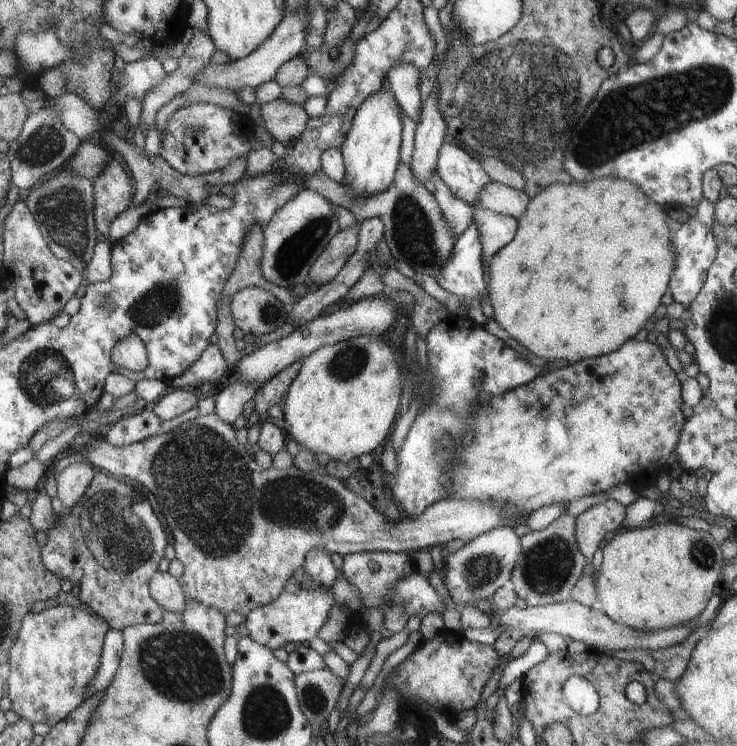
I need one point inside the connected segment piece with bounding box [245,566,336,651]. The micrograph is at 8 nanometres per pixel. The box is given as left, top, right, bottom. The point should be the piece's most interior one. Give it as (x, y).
(297, 615)

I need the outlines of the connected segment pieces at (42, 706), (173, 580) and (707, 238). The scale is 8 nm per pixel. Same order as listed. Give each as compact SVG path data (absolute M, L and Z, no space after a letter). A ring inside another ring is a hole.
M57 605L42 613L30 613L22 627L21 638L13 648L11 664L6 669L14 701L13 710L33 723L43 722L51 727L68 718L88 698L87 692L98 674L101 652L109 629L107 620L87 606Z
M158 571L156 575L153 575L152 595L164 611L179 613L187 606L187 598L181 581L168 571Z
M696 216L691 217L688 225L679 224L678 221L671 219L669 224L671 226L671 240L674 240L677 250L677 258L675 259L677 268L673 272L673 278L670 279L670 294L676 303L688 308L706 280L707 270L713 265L716 258L719 242L714 238L712 230L700 223Z

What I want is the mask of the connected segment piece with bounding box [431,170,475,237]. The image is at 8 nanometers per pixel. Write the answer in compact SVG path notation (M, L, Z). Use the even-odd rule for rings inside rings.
M437 170L433 173L431 180L436 186L434 196L443 212L447 227L456 237L464 235L466 230L473 224L475 208L466 201L460 200L446 186Z

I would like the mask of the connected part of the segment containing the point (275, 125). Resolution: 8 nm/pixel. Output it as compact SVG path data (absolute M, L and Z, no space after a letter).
M282 98L261 105L259 116L274 140L278 140L285 147L301 138L310 119L302 105Z

